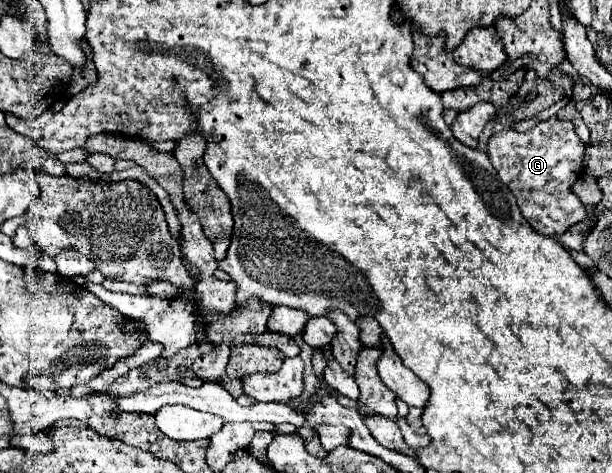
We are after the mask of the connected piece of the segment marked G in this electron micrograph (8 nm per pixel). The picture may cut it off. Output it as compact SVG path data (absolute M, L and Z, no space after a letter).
M558 117L542 121L526 133L500 131L488 141L488 157L498 177L514 193L530 227L546 237L560 237L572 225L586 219L586 207L570 191L572 183L582 173L584 149L586 145L574 133L572 121Z

